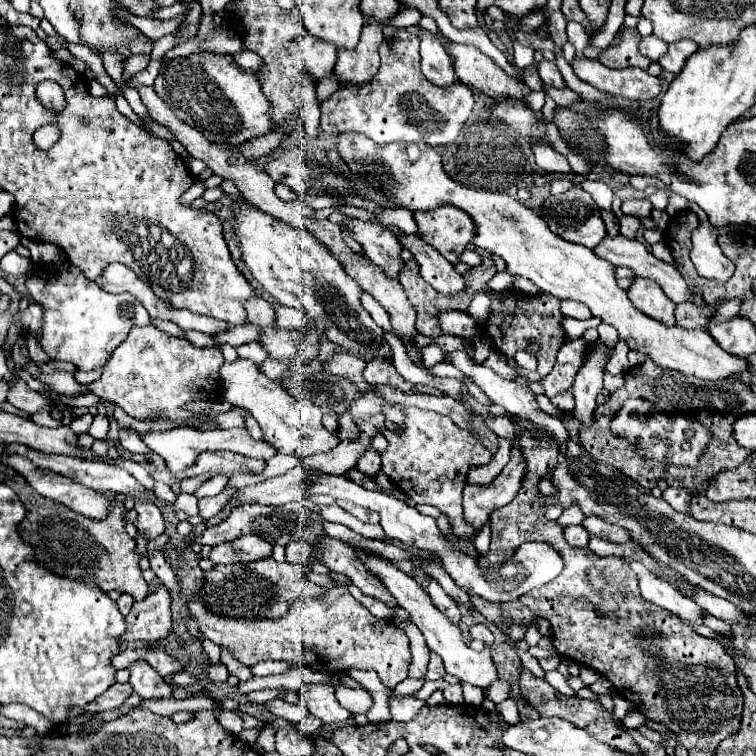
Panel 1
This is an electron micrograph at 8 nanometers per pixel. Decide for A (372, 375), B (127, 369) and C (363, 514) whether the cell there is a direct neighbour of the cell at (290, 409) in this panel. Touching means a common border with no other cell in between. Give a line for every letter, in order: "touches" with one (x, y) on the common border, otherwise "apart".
A: apart
B: touches (219, 379)
C: apart

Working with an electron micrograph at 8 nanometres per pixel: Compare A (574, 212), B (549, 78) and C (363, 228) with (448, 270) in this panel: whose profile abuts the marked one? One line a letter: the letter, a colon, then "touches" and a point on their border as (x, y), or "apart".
A: apart
B: apart
C: touches (398, 242)

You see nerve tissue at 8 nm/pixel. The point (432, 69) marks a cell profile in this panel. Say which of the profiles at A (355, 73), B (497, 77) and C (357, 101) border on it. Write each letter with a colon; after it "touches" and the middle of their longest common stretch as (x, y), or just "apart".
A: apart
B: touches (451, 63)
C: touches (421, 69)

